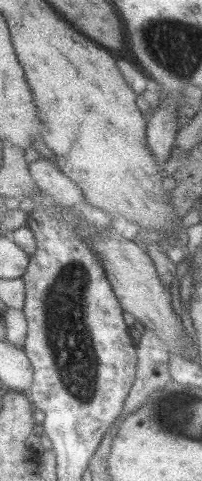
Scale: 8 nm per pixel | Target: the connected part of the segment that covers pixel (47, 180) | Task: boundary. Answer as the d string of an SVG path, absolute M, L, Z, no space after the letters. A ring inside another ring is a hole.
M45 157L36 158L27 164L27 169L37 188L62 207L84 203L83 194L75 184Z

